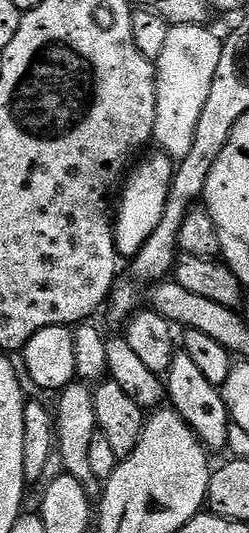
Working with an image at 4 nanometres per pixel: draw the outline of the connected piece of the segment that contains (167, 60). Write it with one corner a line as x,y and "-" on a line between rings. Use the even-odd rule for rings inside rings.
202,24
169,27
162,58
154,61
158,94
154,144
160,147
157,149
163,155
171,156
176,162
186,158
186,154
190,154
190,146
194,146
198,118
202,118
210,86
214,83
214,74
218,70
218,58
222,58
224,46
221,37
216,37
210,29

